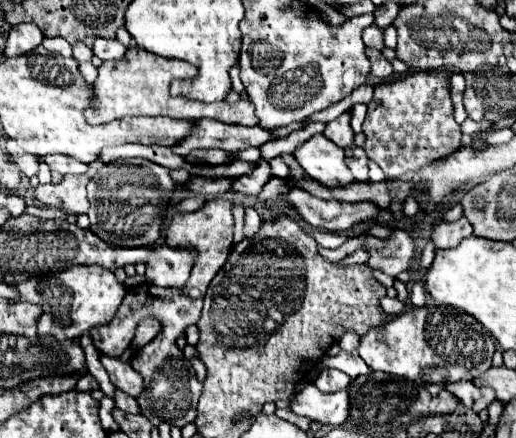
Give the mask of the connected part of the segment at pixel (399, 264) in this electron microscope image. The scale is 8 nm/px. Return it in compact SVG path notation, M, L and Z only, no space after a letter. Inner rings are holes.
M396 229L384 249L380 247L380 239L376 237L368 237L364 245L370 247L368 267L376 267L390 277L406 271L410 267L410 261L414 259L414 237L404 229Z

